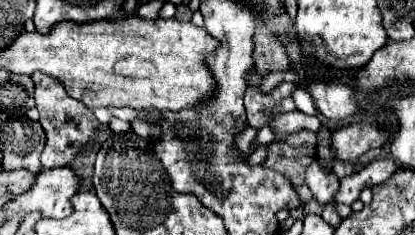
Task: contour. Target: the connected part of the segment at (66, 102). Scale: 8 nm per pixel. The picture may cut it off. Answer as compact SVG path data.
M36 71L32 75L32 81L36 85L34 99L36 99L36 107L40 111L40 125L42 125L44 133L46 133L46 147L42 151L40 161L42 161L44 169L64 167L72 159L76 159L76 155L80 151L84 151L84 147L88 143L92 143L96 139L98 121L92 115L92 111L88 107L84 107L84 103L72 99L64 91L64 87L60 87L60 83L56 83L56 79L48 79L48 75Z

